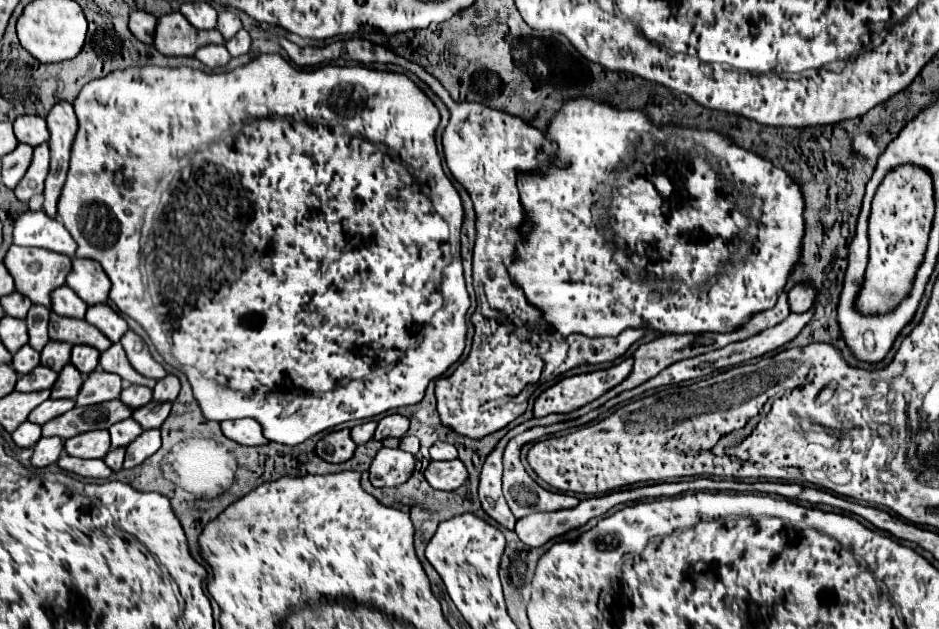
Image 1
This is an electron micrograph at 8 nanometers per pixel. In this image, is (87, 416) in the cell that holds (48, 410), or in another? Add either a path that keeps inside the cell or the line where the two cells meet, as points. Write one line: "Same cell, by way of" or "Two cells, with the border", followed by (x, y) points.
Two cells, with the border (42, 426), (48, 424), (48, 421), (55, 420), (56, 417), (67, 413), (75, 406)

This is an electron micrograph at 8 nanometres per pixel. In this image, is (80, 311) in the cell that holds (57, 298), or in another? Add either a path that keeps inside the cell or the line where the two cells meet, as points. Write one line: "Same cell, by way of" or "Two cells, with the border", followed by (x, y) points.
Same cell, by way of (60, 293), (71, 299), (79, 308)

